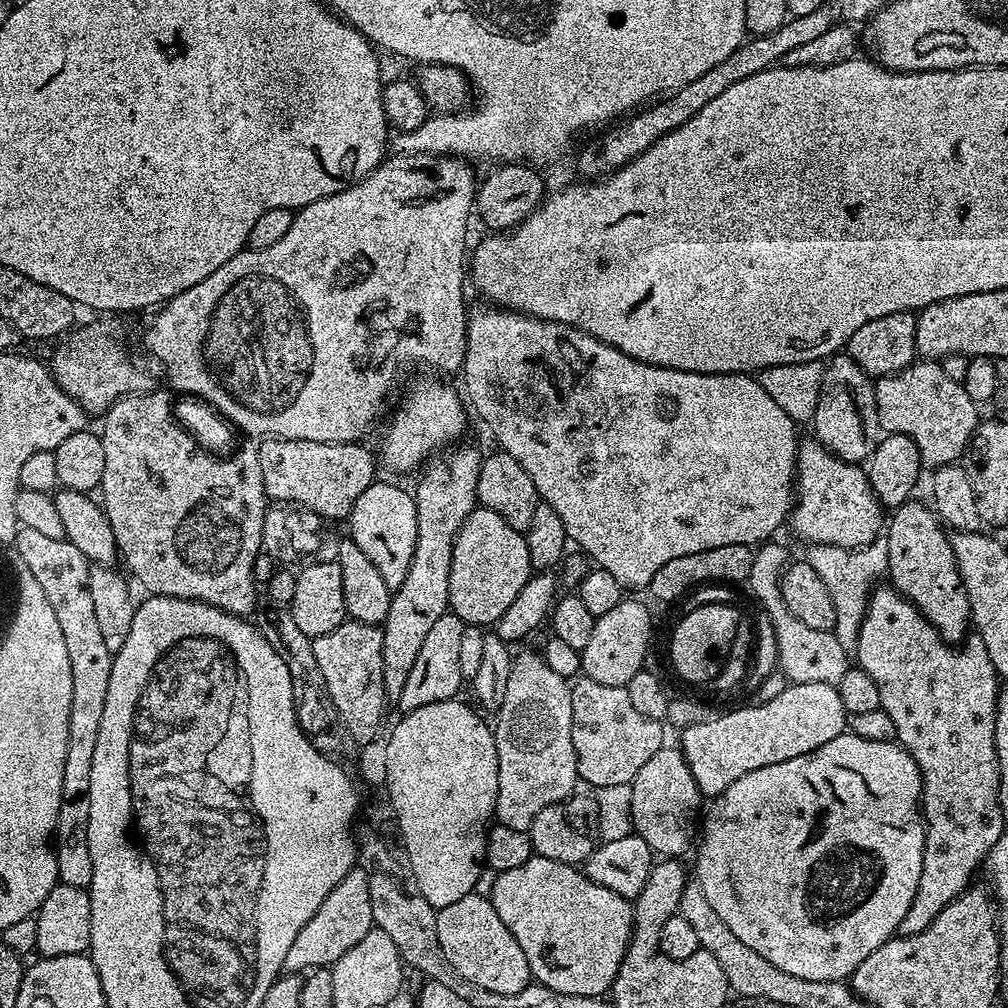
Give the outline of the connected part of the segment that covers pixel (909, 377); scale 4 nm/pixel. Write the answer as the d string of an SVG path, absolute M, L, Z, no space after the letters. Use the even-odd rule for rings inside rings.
M920 358L900 372L879 377L875 385L881 433L906 434L918 446L925 469L957 463L967 453L976 433L978 405L966 394L961 381L946 374L943 363Z

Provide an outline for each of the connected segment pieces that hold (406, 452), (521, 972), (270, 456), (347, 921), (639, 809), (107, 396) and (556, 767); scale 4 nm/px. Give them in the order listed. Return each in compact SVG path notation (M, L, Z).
M420 380L405 394L400 409L385 426L384 437L380 440L384 460L390 467L397 468L400 472L408 472L415 464L423 465L433 455L431 452L435 448L456 442L451 440L456 440L463 434L464 408L466 412L461 393L457 389L456 392L440 380Z
M480 895L458 898L458 902L437 911L438 946L442 946L446 962L450 962L466 982L474 982L474 986L482 986L482 990L494 990L494 994L518 994L518 990L532 980L528 959L514 934L506 930L506 922L498 918L491 899Z
M261 439L258 447L265 497L281 505L295 505L312 511L325 521L343 521L354 502L358 502L358 494L362 494L362 490L369 488L377 479L376 464L364 446L360 442L331 444L305 440Z
M357 866L327 895L314 918L310 918L310 922L298 930L298 938L294 938L290 950L286 950L283 971L288 974L304 974L309 970L328 968L336 964L338 958L346 954L346 950L362 942L372 927L368 873L363 867Z
M676 746L660 748L658 754L649 758L646 766L638 770L631 786L632 826L635 835L641 836L657 857L683 857L683 852L693 847L698 832L698 817L702 812L700 788L694 782L694 774L690 774L684 753Z
M96 318L93 324L88 324L85 328L77 327L63 341L65 344L53 354L52 360L50 359L50 371L56 384L89 414L103 414L122 397L143 392L149 387L147 378L128 357L127 350L120 345L108 320L111 319Z
M539 651L524 652L513 659L506 694L494 716L498 750L498 798L494 816L513 830L527 832L538 810L560 804L577 791L571 693L569 681L554 674Z

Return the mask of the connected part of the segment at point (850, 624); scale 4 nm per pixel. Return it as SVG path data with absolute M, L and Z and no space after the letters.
M881 534L868 544L857 548L843 548L833 544L808 544L806 559L810 566L814 566L818 578L826 586L834 601L835 633L838 642L846 653L855 653L858 634L862 630L864 615L868 609L868 600L871 598L878 581L876 576L883 577L888 570L888 538Z

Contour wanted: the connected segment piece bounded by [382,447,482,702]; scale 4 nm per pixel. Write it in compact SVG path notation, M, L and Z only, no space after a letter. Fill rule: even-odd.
M455 448L445 460L433 459L427 465L428 473L414 487L418 542L414 546L414 558L410 558L410 570L406 570L402 586L394 589L390 610L382 625L382 682L385 697L392 702L400 699L402 686L406 686L406 678L410 678L410 669L418 659L426 633L449 611L452 547L458 530L478 504L476 487L481 453L472 448Z

